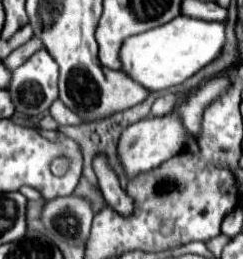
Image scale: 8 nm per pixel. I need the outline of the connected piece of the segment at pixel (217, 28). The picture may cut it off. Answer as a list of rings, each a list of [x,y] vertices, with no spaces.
[[[176,16],[174,20],[170,20],[170,24],[162,24],[162,28],[152,28],[150,32],[126,38],[120,48],[120,62],[126,76],[142,84],[148,92],[156,92],[178,86],[192,74],[196,74],[200,68],[204,68],[220,54],[222,44],[222,22],[206,22],[198,18]]]

